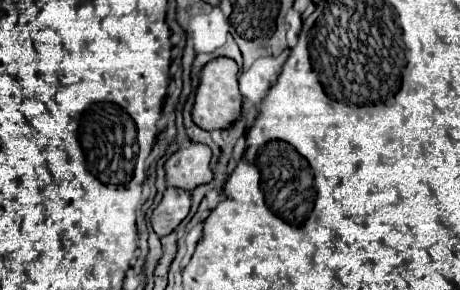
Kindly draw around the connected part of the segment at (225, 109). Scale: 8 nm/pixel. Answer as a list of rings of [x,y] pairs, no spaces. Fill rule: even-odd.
[[[216,58],[202,68],[200,86],[196,92],[196,102],[192,110],[192,120],[202,130],[226,130],[230,128],[242,112],[242,96],[238,90],[238,66],[230,58]]]

